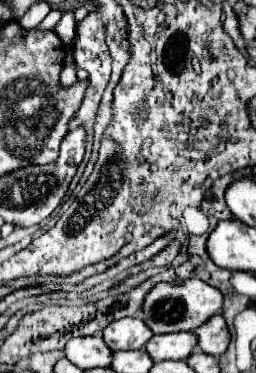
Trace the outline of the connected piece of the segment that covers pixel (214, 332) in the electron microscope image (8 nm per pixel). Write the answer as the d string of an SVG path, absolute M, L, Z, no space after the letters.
M223 314L213 316L209 322L205 322L205 326L199 326L195 334L199 338L199 348L211 356L221 356L231 340Z

